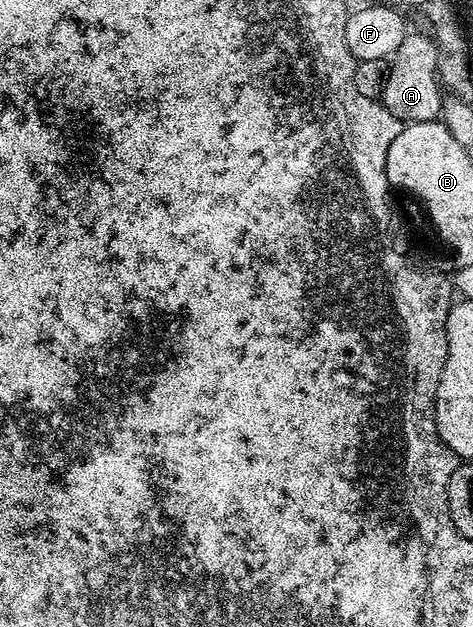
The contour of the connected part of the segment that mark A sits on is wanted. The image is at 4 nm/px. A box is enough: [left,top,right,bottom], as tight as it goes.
[382,32,443,125]

